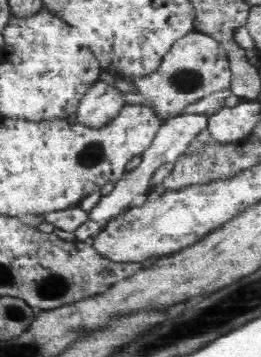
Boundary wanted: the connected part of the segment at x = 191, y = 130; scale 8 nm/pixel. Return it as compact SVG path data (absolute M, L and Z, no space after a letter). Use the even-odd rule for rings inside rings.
M204 113L178 114L178 116L166 120L165 124L162 124L162 128L158 130L157 136L154 136L153 144L150 144L150 147L146 148L145 152L142 152L140 158L129 167L122 178L114 183L113 190L108 195L104 195L100 198L96 206L88 212L88 219L94 220L94 222L98 222L104 226L108 224L112 218L118 216L120 212L132 208L132 206L134 206L132 202L134 202L136 198L148 196L152 191L153 174L156 168L160 168L160 166L166 163L175 163L179 156L187 154L190 142L192 142L202 130L206 130L208 127L208 118L208 114Z

